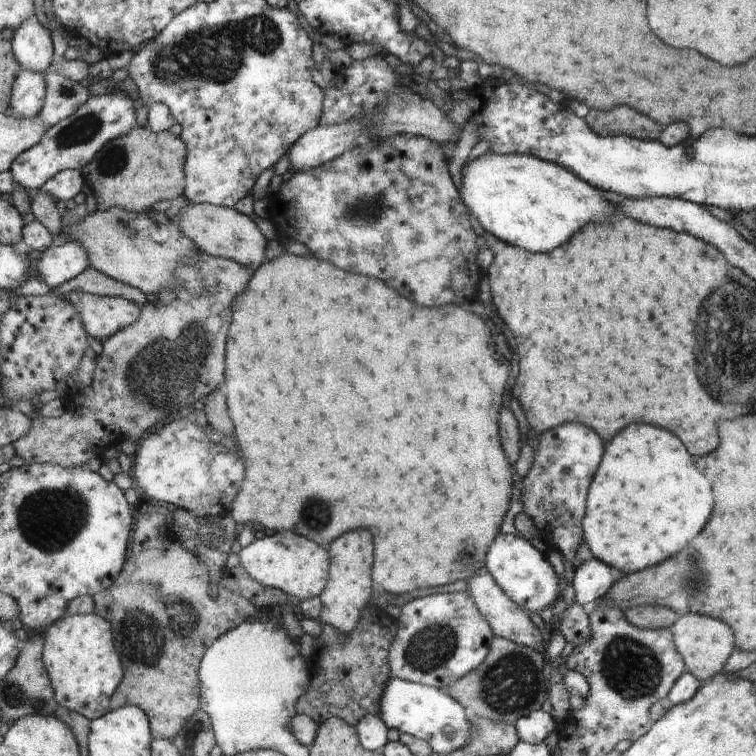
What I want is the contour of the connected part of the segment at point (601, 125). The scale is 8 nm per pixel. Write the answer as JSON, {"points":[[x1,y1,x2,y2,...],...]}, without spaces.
{"points":[[616,106,610,112,590,110,584,119,595,132,603,136,624,135,647,141,658,141,661,137,662,128,656,122,628,106]]}

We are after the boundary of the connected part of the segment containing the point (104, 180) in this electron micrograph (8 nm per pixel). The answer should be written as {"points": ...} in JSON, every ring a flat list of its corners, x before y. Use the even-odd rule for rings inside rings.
{"points":[[147,126,134,128,132,132,116,138,102,146,97,156,93,158,88,166,81,169,83,180,90,184,94,196,96,196,97,210,104,211,116,207,134,213,151,210,161,200,174,200,184,192,184,158,188,158,188,147,185,141,172,136,170,130,155,133]]}

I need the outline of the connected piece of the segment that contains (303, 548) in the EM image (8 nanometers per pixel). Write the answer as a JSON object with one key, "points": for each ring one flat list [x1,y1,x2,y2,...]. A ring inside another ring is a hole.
{"points":[[277,532,254,540,239,552,240,565,262,586,282,590,297,599,319,597,325,590,328,578,328,552,298,534]]}

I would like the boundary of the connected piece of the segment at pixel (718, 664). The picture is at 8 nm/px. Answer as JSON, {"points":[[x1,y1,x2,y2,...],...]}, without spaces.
{"points":[[688,613,679,616,669,629,673,632,674,642,685,660,688,672,702,684,712,681,718,673,722,673,727,661,734,659,732,652,736,646,734,646,732,630,728,628,728,624,724,624,720,620,714,620,710,616,701,614]]}

